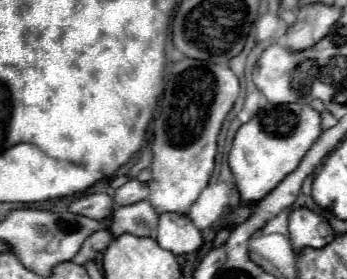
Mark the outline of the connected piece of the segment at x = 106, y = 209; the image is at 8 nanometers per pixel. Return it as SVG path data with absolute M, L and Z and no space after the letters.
M84 194L84 196L76 198L68 206L68 210L74 214L80 214L80 216L102 220L104 216L108 216L114 210L114 202L108 194Z

